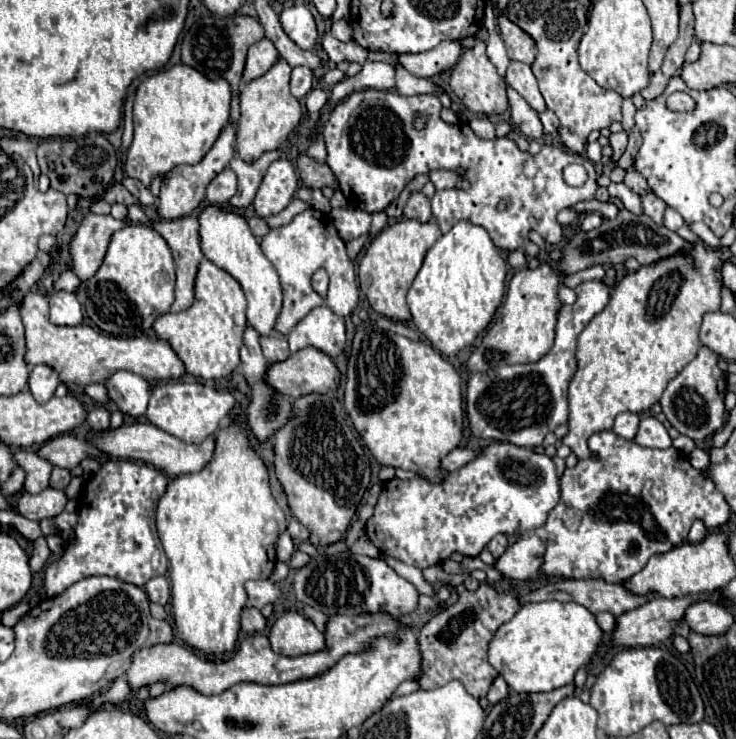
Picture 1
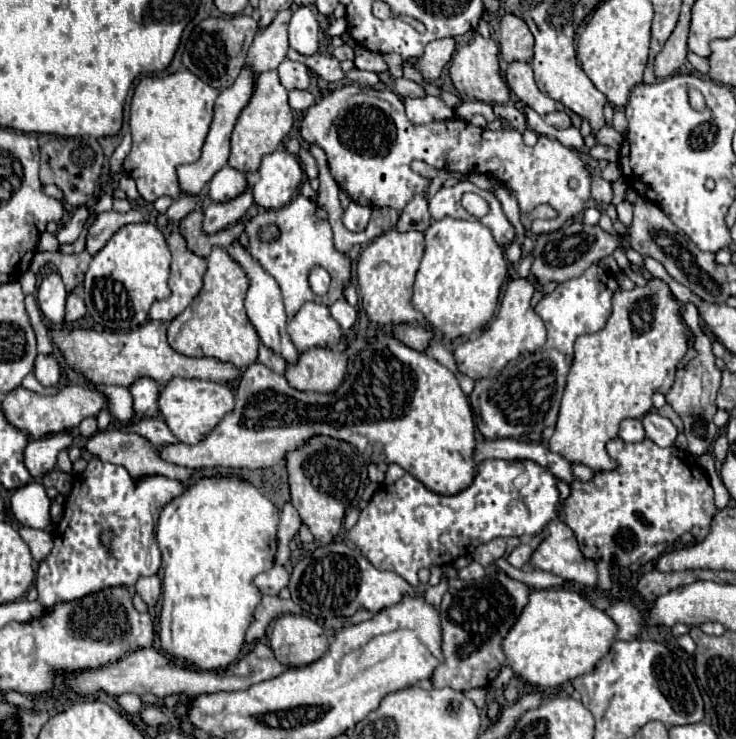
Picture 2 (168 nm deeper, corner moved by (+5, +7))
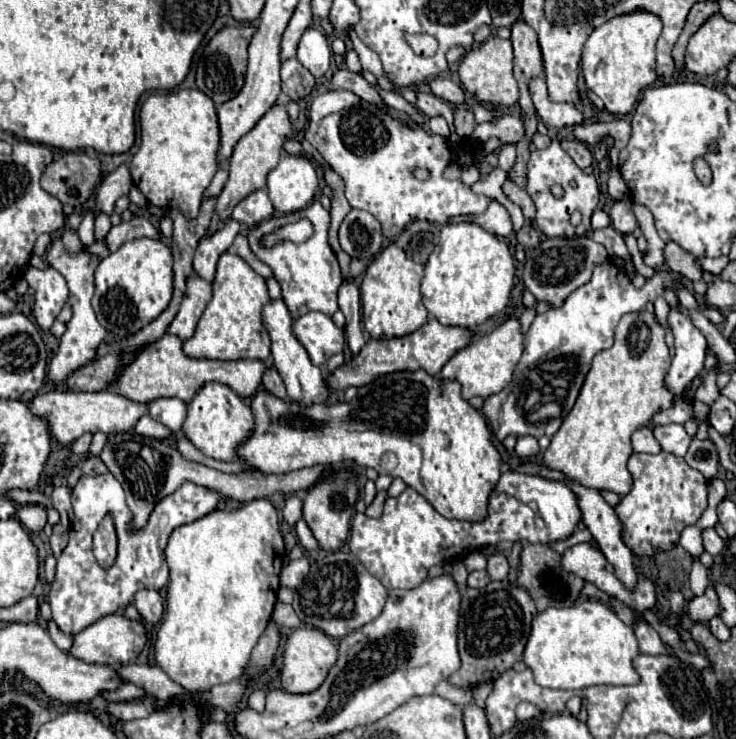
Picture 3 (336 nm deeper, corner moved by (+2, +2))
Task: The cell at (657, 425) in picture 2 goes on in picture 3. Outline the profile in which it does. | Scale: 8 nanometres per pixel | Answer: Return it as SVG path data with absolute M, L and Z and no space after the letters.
M665 424L665 426L655 426L653 434L657 438L657 442L661 444L661 448L669 454L675 456L685 456L691 436L683 430L681 424Z

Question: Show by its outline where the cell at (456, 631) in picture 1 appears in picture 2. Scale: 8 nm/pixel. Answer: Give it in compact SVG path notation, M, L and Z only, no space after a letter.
M488 569L478 581L450 579L450 589L440 603L442 617L442 651L446 661L434 671L434 687L450 687L454 691L468 691L474 687L486 687L496 679L506 655L502 651L502 639L506 639L514 619L522 613L530 597L530 587L510 579L500 569Z

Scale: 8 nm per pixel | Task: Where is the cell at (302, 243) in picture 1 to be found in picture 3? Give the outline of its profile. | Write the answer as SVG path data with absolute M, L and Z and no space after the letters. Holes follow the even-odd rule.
M313 200L307 208L293 212L293 214L285 214L285 216L273 216L269 220L263 220L261 224L253 226L247 234L249 246L253 250L253 254L265 262L271 270L273 270L273 278L281 284L281 296L291 312L293 318L299 318L311 310L319 310L323 314L333 316L337 312L337 288L341 284L341 268L337 262L335 252L331 250L329 242L327 242L327 230L329 230L329 222L331 216L327 210L323 210L323 206L319 204L319 200ZM291 218L307 218L313 224L313 236L309 240L305 240L303 244L293 244L293 242L283 242L275 248L261 248L259 246L259 238L287 222L291 222Z

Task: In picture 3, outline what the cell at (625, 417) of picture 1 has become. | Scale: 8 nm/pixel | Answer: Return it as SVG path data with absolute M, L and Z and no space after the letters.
M639 428L639 430L635 430L633 436L631 436L631 444L633 444L635 452L647 452L647 454L661 452L661 446L653 438L651 428Z

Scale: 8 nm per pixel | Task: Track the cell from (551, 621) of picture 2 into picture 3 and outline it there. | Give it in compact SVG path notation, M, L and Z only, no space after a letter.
M585 600L581 604L569 608L547 608L533 618L531 634L527 646L523 650L523 662L531 668L535 682L543 688L559 688L559 690L579 690L595 684L637 684L639 676L633 670L631 660L639 654L637 640L633 628L623 624L617 614L599 600Z

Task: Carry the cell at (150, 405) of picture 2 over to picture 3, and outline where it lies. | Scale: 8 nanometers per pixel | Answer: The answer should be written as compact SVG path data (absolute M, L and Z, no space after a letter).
M155 398L147 404L147 412L153 420L177 434L185 420L185 402L177 398Z

